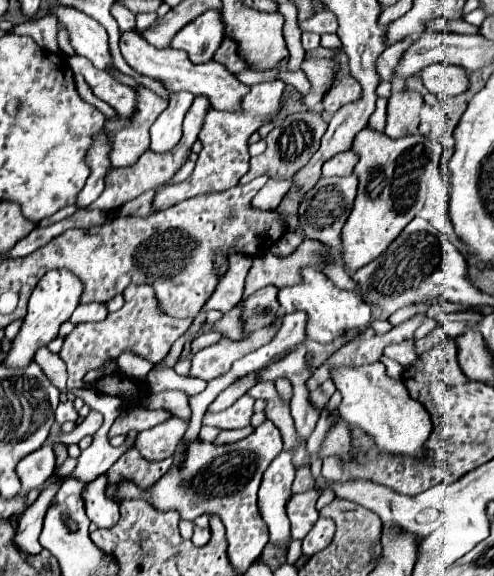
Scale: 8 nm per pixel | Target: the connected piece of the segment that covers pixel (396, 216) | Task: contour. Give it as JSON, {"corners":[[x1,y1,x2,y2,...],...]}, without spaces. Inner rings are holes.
{"corners":[[366,125,354,139,352,151,358,155,354,175,360,185,354,209,342,229,342,259,346,267,356,271,380,257,414,219,416,203,424,203,424,191,420,187,424,167,432,159,440,163,442,143,436,137,428,139,422,135,390,139,386,133]]}

